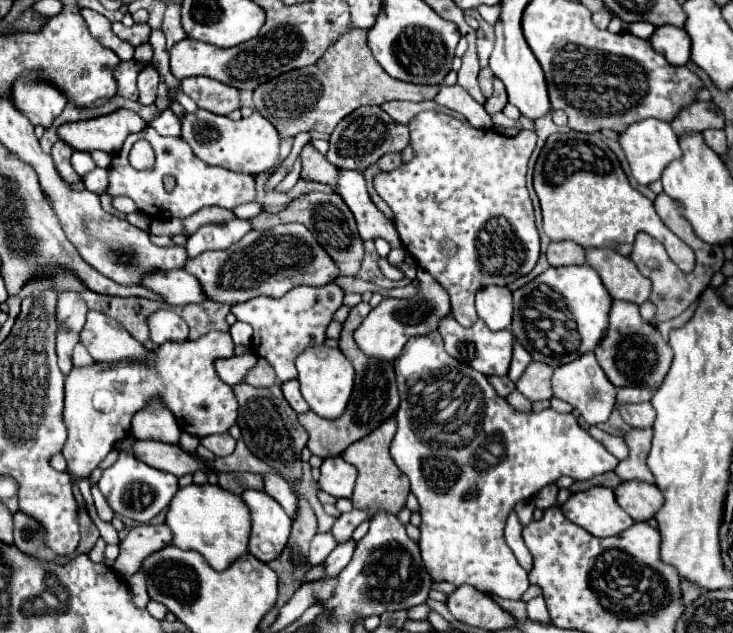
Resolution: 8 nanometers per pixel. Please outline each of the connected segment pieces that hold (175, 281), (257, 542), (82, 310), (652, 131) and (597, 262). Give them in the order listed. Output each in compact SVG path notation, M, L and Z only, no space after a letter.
M185 269L177 271L155 271L149 273L143 285L159 293L169 305L187 305L205 301L205 291L195 275L189 275Z
M247 489L241 499L251 515L249 553L263 563L273 561L289 539L291 517L265 491Z
M61 293L57 299L57 357L59 369L67 375L73 367L71 353L73 347L79 343L79 333L85 325L87 305L75 293Z
M645 119L645 121L639 121L637 125L631 125L627 131L623 131L619 135L619 143L631 165L633 179L641 185L651 185L653 181L661 179L665 165L669 165L669 161L675 161L677 157L681 157L679 139L675 137L671 125L665 121L659 121L659 119Z
M587 249L587 263L599 273L599 277L601 277L607 293L611 295L611 299L629 301L635 305L641 305L649 299L651 281L637 271L637 267L633 265L633 261L629 257L613 253L613 249Z

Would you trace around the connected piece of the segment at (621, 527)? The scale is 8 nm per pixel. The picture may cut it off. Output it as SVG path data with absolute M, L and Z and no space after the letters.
M591 487L571 495L561 505L563 515L595 537L613 537L629 529L635 521L619 509L613 489Z

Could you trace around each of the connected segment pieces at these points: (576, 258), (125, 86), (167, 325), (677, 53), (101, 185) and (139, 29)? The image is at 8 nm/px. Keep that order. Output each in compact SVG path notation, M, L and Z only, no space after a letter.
M557 241L549 243L547 247L547 261L551 267L563 265L583 265L585 263L585 249L573 241Z
M127 61L119 63L113 71L113 77L117 81L117 95L125 97L125 93L133 93L133 99L137 99L137 73L145 67L145 63L139 61Z
M157 311L149 317L149 331L151 331L151 341L155 345L167 343L167 341L187 341L189 327L185 321L173 313L173 311Z
M661 25L651 35L651 45L661 53L671 65L685 65L691 57L691 39L689 35L673 25Z
M96 167L93 171L82 177L85 188L97 195L105 193L108 183L108 171L106 168Z
M113 23L113 33L115 33L119 39L123 39L123 41L131 43L133 47L137 47L137 45L143 45L143 43L149 41L151 27L149 27L147 23L143 23L143 25L137 25L137 23L135 23L133 27L125 27L123 23Z

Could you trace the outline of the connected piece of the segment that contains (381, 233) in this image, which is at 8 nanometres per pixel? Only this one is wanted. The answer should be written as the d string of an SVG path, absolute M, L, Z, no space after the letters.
M339 169L337 175L337 191L355 215L359 235L363 241L367 239L377 239L383 237L389 241L391 247L401 247L397 229L393 221L389 221L371 201L365 185L365 177L361 171L349 171L349 169Z

